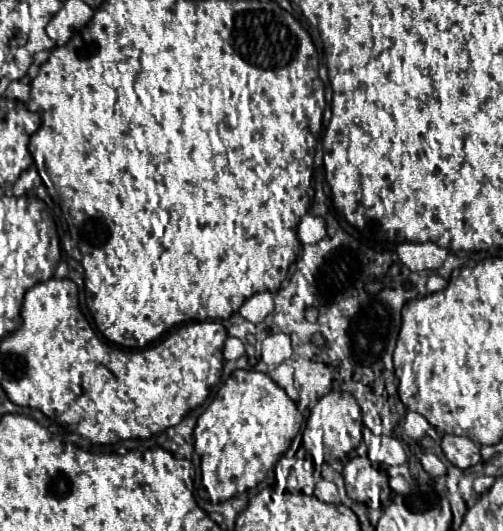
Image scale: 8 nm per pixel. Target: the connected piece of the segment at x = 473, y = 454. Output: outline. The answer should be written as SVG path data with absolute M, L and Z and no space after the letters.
M446 434L442 438L442 450L444 450L446 458L462 470L474 466L480 460L480 446L464 436Z

